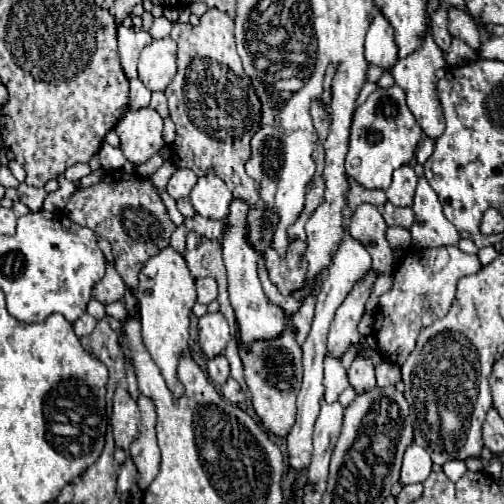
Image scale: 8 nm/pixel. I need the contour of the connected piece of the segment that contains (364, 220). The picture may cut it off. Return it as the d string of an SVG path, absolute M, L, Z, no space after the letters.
M362 204L352 220L350 220L350 236L358 240L368 254L372 256L372 268L382 270L384 274L390 274L392 270L392 248L386 240L386 228L382 214L372 204Z

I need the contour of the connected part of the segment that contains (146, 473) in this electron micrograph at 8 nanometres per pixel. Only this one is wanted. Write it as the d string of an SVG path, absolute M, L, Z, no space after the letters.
M140 396L138 408L142 414L142 424L140 424L140 438L130 446L130 456L134 460L134 466L138 470L138 488L146 490L150 482L158 476L160 470L160 450L156 444L156 412L154 404Z

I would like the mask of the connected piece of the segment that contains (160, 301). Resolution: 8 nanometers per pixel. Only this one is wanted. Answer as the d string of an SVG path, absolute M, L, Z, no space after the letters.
M172 246L160 250L156 256L148 258L144 268L138 276L138 310L142 320L142 338L144 346L148 348L152 360L160 368L166 384L174 390L174 396L182 394L182 384L176 378L178 358L182 356L184 348L188 348L188 324L190 324L190 310L196 302L196 286L194 278L186 266L186 260L180 252Z

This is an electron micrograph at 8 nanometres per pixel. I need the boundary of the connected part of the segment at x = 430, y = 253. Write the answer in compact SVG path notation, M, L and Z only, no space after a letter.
M440 246L426 250L410 250L394 272L394 286L390 292L380 296L374 320L374 336L380 346L380 354L402 366L404 360L416 346L418 334L442 318L454 300L456 282L462 276L474 274L482 268L476 254L464 254L458 246Z

